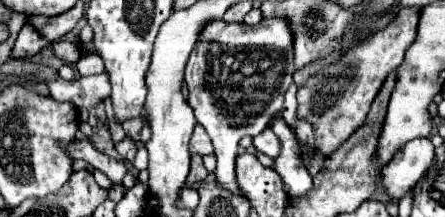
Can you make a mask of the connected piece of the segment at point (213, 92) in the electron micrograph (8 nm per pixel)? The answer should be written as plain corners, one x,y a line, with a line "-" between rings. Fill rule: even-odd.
274,16
256,26
216,20
202,30
200,38
214,40
200,40
190,54
186,66
188,104
212,140
218,158
216,184
242,196
234,172
238,142
244,136
258,136
282,110
284,94
294,76
294,34
286,18

